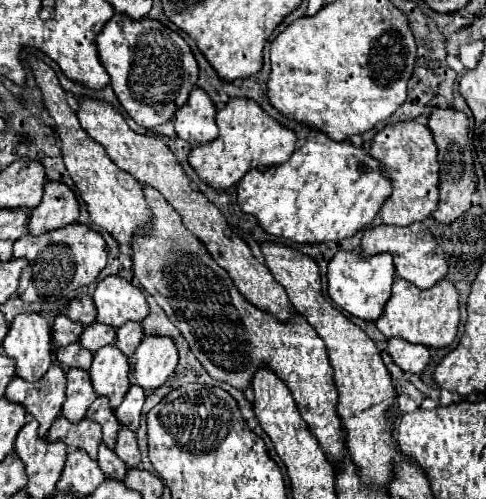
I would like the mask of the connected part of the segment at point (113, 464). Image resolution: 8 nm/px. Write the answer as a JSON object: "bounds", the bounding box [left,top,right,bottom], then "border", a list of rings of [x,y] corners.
{"bounds":[99,443,127,479],"border":[[[105,443],[99,445],[99,467],[101,471],[107,475],[107,477],[113,477],[113,479],[123,479],[125,477],[125,471],[127,471],[127,465],[123,465],[123,461],[119,461],[119,457],[115,455],[113,449],[105,447]]]}

